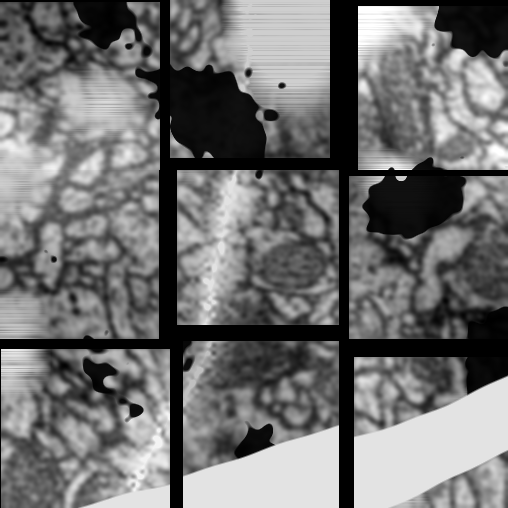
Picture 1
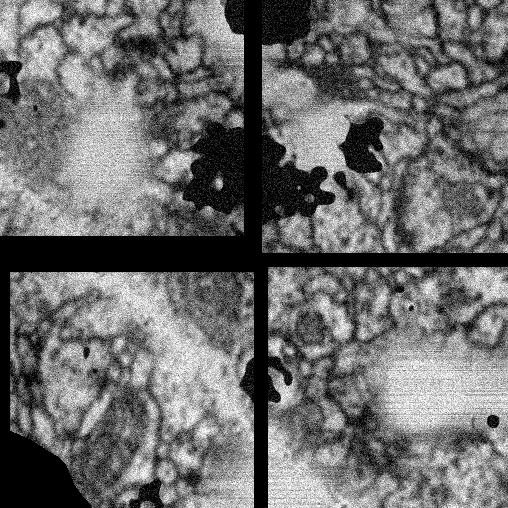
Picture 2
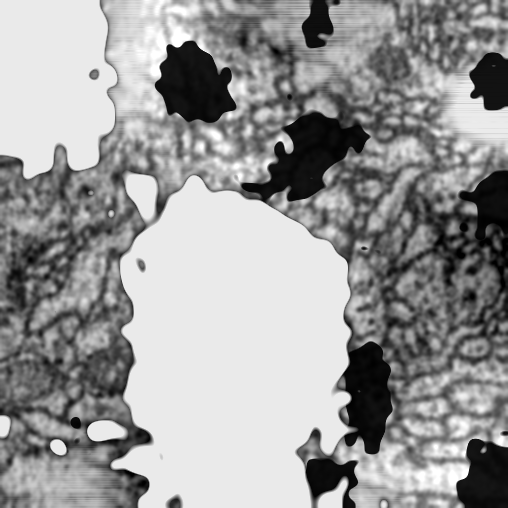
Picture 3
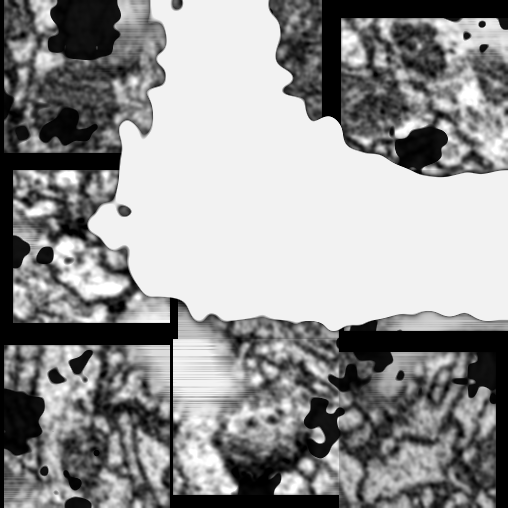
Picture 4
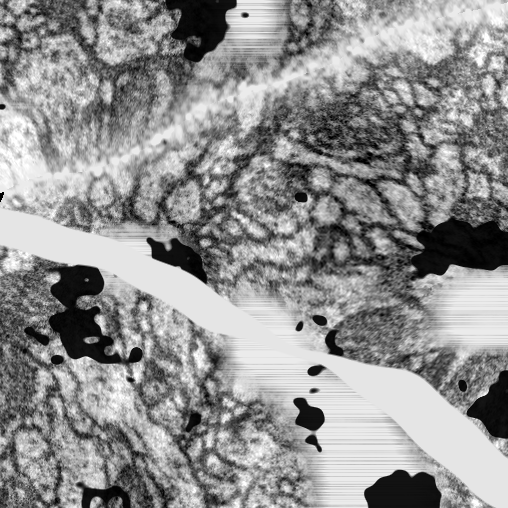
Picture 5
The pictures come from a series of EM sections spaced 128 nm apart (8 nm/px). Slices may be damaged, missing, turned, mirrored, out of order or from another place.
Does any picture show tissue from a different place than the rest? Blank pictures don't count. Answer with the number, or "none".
none

